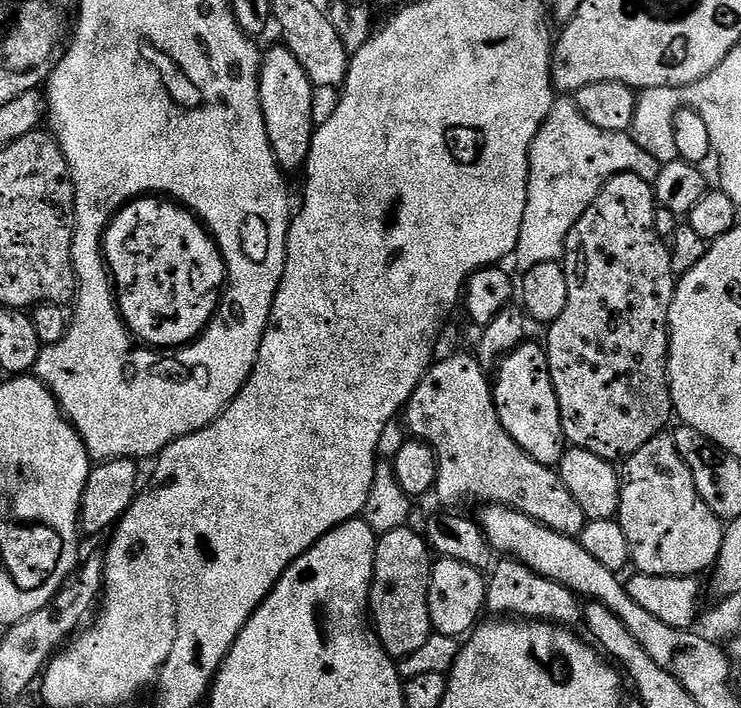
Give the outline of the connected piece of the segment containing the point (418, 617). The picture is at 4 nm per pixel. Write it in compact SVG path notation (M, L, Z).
M402 527L376 541L372 588L368 592L370 623L388 655L399 662L419 650L434 631L430 622L428 591L434 553L421 533Z

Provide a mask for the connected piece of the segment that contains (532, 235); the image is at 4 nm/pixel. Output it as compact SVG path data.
M558 98L530 146L526 214L522 214L522 234L518 234L514 253L519 271L525 273L546 262L563 261L570 230L590 210L594 198L598 198L610 178L629 172L654 182L661 167L661 161L638 146L635 136L601 130L578 110L575 99Z

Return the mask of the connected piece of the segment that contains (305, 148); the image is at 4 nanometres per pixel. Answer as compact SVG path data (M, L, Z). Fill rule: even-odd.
M283 46L272 48L263 57L260 66L260 109L266 122L266 134L276 155L276 161L285 173L292 174L305 167L312 145L312 92L314 86L302 70L302 62Z

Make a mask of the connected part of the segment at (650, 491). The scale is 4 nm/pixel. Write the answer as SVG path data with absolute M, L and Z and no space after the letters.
M671 434L650 438L642 450L623 461L618 519L632 551L631 563L636 572L699 577L720 557L725 525L702 502L698 486L694 486L694 474L682 462Z

